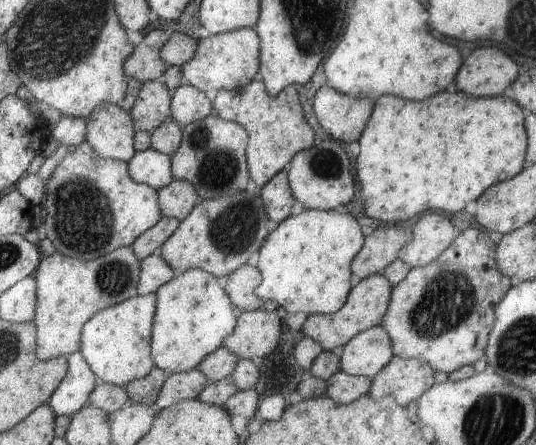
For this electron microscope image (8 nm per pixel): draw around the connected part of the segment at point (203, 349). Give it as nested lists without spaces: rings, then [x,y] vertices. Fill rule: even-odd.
[[[189,268],[173,276],[155,291],[150,352],[155,368],[167,374],[186,372],[212,351],[221,346],[225,336],[231,335],[236,322],[231,300],[217,284],[217,278],[199,268]]]

